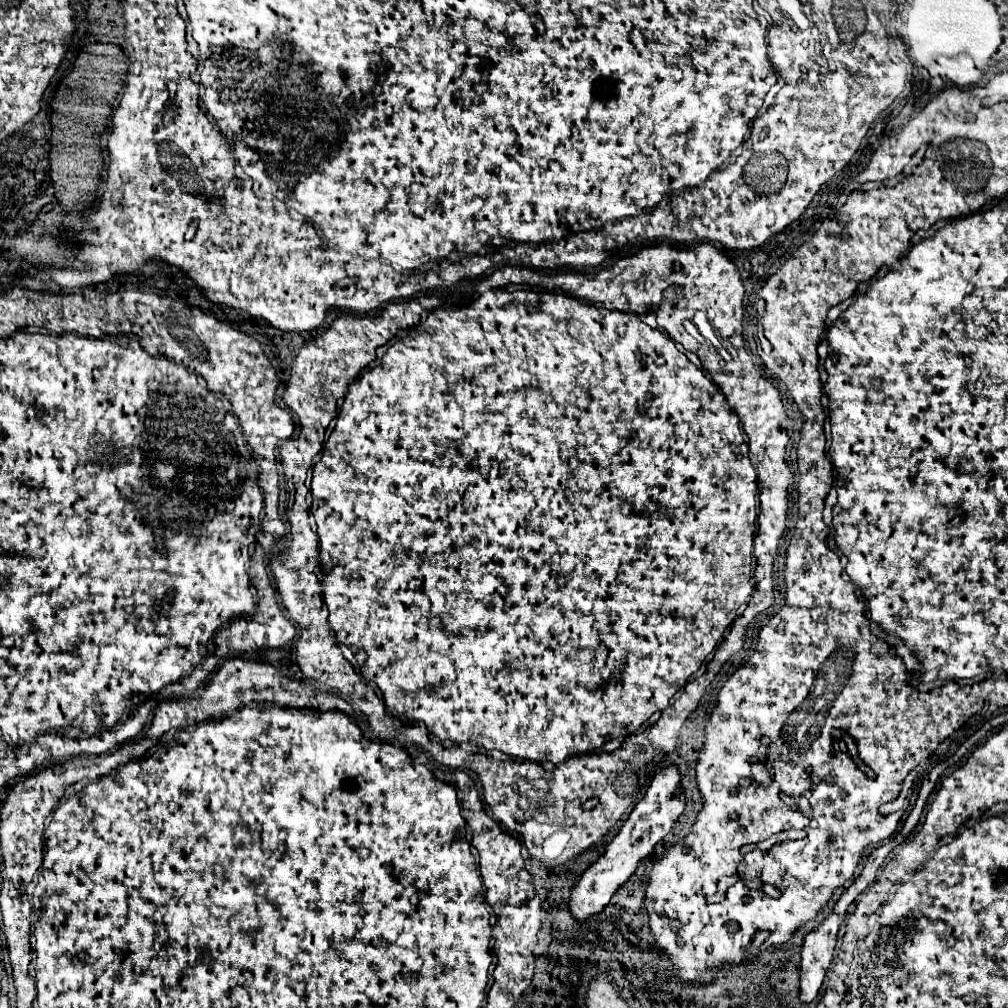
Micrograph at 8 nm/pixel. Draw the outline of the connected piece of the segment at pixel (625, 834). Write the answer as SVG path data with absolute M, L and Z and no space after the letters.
M674 765L656 771L644 799L632 809L628 821L624 821L618 835L606 845L606 851L598 857L598 861L580 875L580 881L572 887L568 901L568 909L578 923L586 923L592 915L602 913L616 889L622 887L636 871L638 861L650 855L654 845L670 833L672 825L684 811L684 795L678 793L678 779L680 775Z

